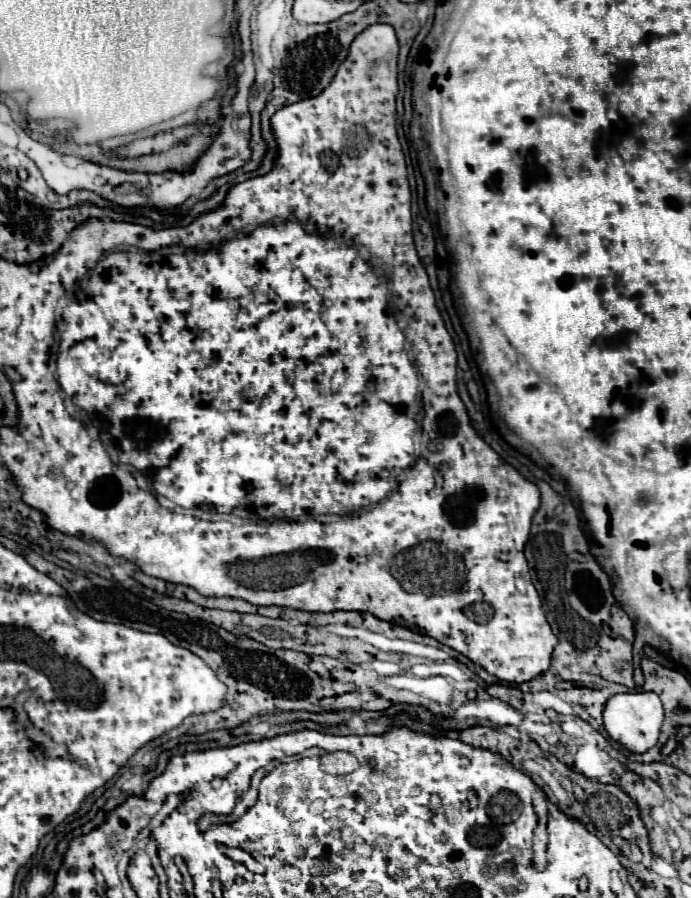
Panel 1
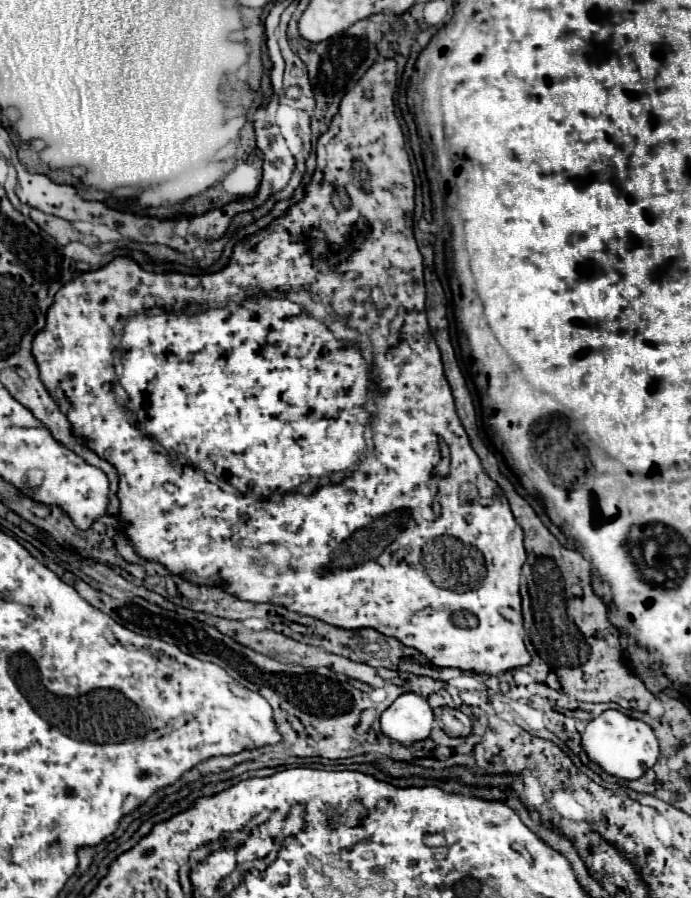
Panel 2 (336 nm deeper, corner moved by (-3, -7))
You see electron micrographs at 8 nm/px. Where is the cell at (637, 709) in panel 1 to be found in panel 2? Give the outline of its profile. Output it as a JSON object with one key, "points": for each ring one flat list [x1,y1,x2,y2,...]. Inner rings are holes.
{"points":[[606,710,598,718,588,722,586,730,582,732,582,748,588,758,598,764,606,774,622,780,640,778,658,760,658,740,652,728,642,720,628,718,618,710]]}

